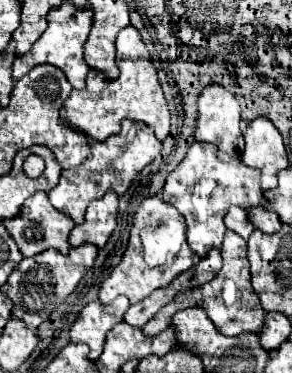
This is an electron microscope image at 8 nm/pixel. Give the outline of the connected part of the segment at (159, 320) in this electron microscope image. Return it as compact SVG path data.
M227 231L223 245L221 245L221 257L223 257L223 269L215 275L215 279L211 279L211 283L205 283L203 287L195 287L191 291L181 291L179 295L175 295L177 299L173 299L171 303L167 303L167 307L163 307L159 311L159 315L155 315L145 327L143 333L145 335L157 335L163 329L169 327L171 323L171 315L175 315L181 309L199 305L207 311L209 319L215 323L215 327L223 333L223 335L239 335L239 333L257 333L259 327L263 327L263 319L265 319L265 311L259 303L259 297L255 295L255 289L251 287L251 273L247 267L247 243L243 241L243 237L239 237L233 231Z

